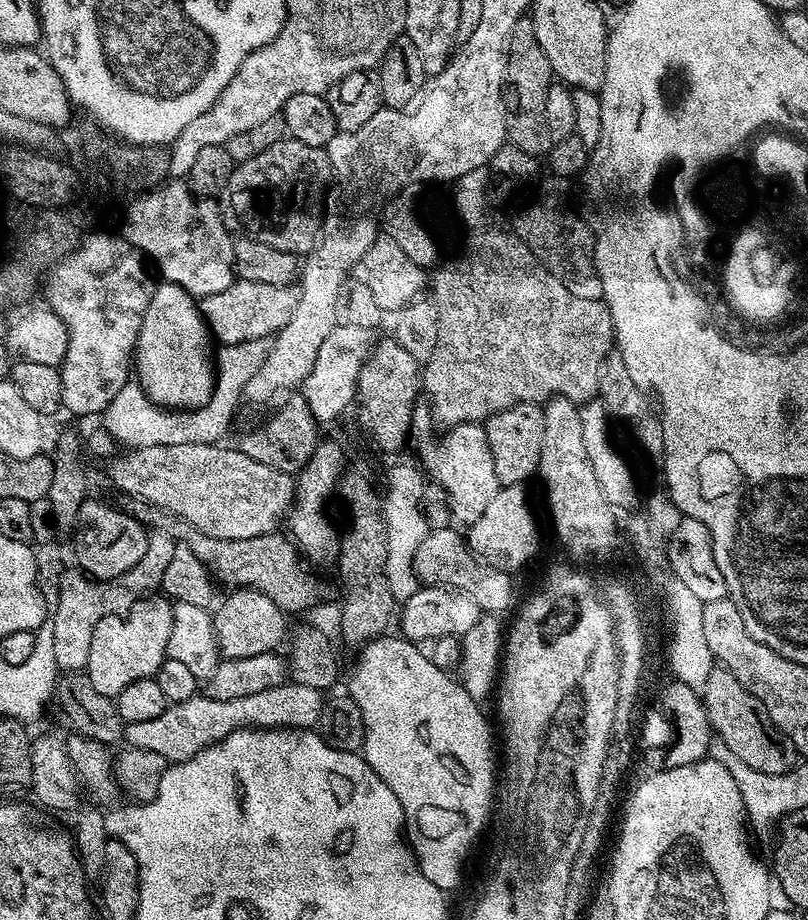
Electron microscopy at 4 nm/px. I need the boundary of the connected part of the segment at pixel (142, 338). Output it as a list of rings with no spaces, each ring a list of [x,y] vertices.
[[[157,283],[134,349],[134,372],[149,401],[169,410],[204,407],[216,384],[211,343],[208,323],[192,293],[177,284]]]

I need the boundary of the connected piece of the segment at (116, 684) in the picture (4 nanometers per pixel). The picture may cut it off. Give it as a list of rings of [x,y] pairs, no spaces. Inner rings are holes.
[[[160,594],[143,600],[118,616],[107,616],[94,626],[94,638],[90,638],[90,654],[86,675],[94,682],[94,690],[115,698],[130,682],[138,678],[155,677],[158,666],[167,657],[166,642],[170,642],[173,601]]]

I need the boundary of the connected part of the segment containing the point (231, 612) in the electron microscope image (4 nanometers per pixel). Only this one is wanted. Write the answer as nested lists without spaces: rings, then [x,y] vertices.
[[[236,588],[212,612],[212,625],[221,657],[225,660],[234,658],[254,658],[254,654],[276,652],[279,644],[285,643],[289,635],[289,617],[283,608],[278,607],[266,594],[253,588]]]

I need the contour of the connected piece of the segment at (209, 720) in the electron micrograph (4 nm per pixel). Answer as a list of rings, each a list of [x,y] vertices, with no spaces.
[[[285,682],[274,686],[270,690],[262,690],[262,694],[250,694],[246,698],[230,698],[230,702],[218,702],[214,698],[205,696],[203,694],[197,694],[186,698],[186,702],[178,702],[177,704],[169,704],[166,710],[162,710],[162,714],[158,714],[158,718],[150,718],[147,722],[134,722],[133,724],[127,725],[124,729],[124,740],[127,741],[131,747],[137,748],[138,750],[150,750],[154,754],[162,754],[166,757],[169,762],[179,762],[182,760],[193,760],[193,758],[200,753],[203,748],[209,748],[211,744],[216,744],[219,740],[225,740],[228,735],[233,732],[236,728],[307,728],[309,730],[317,727],[316,723],[320,720],[326,712],[326,702],[324,706],[325,693],[318,689],[309,686],[302,686],[293,682]]]

